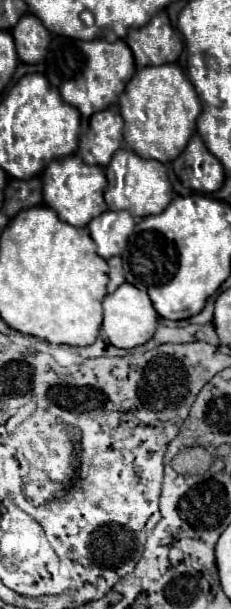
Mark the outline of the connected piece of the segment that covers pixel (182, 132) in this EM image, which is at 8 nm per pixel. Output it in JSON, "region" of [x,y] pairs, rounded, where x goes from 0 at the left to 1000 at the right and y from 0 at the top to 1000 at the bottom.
{"region":[[[766,105],[628,108],[584,118],[515,161],[515,182],[537,197],[532,223],[550,243],[610,259],[740,266],[810,240],[844,217],[844,197],[870,171],[835,138]]]}

